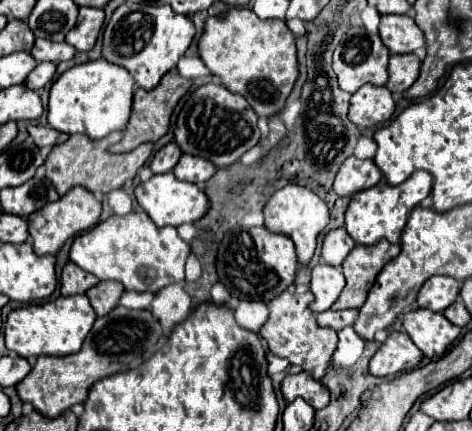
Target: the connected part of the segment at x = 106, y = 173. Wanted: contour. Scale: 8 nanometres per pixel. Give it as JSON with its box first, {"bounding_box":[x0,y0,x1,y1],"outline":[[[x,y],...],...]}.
{"bounding_box":[44,135,152,197],"outline":[[[70,135],[68,141],[54,145],[50,155],[44,161],[46,167],[46,179],[56,185],[56,193],[62,197],[68,189],[80,185],[92,193],[110,193],[112,189],[124,187],[128,181],[132,181],[138,173],[138,169],[146,163],[146,159],[152,153],[152,143],[144,143],[136,147],[130,153],[112,155],[106,151],[106,141],[92,141],[86,135]]]}

